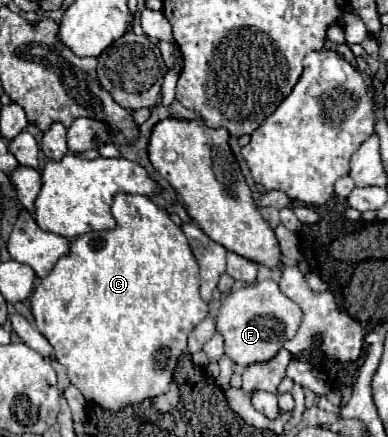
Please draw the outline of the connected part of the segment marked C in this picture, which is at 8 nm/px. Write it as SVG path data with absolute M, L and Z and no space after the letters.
M119 193L111 205L111 213L117 221L117 227L113 231L91 231L85 233L77 239L71 241L71 251L69 255L61 257L51 273L41 279L41 283L35 287L31 295L31 309L33 309L33 319L37 329L43 333L43 337L53 345L55 357L61 365L67 369L67 377L71 383L81 391L87 403L95 403L103 409L119 411L127 405L139 405L145 399L155 399L157 395L163 395L169 391L169 383L173 381L173 371L177 369L177 361L181 353L187 349L187 337L195 329L197 323L201 323L207 317L207 303L199 295L199 269L197 261L191 253L191 247L187 243L187 237L179 225L175 225L169 215L159 209L149 197L145 195L127 195Z

